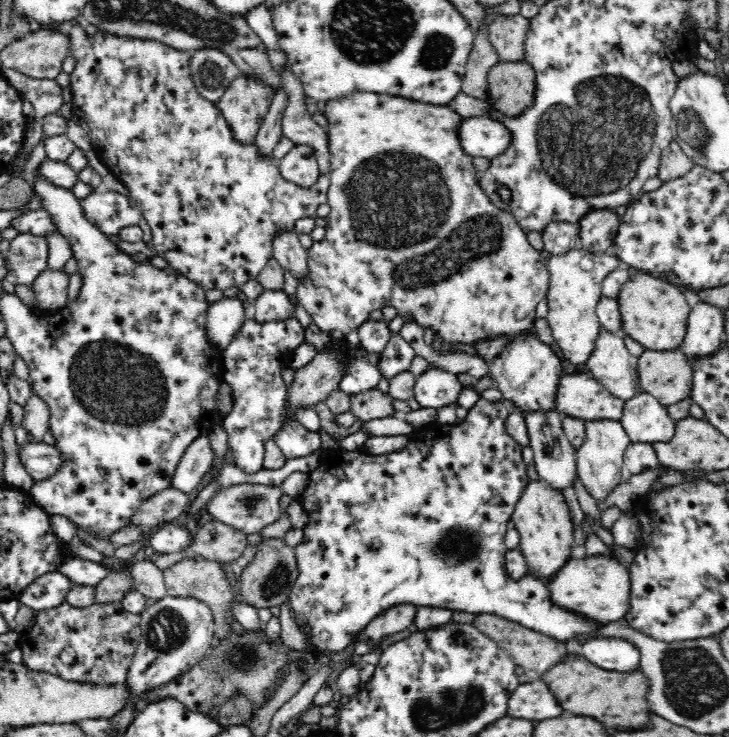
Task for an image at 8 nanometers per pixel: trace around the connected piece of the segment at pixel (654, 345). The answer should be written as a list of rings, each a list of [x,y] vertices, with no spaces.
[[[631,272],[618,294],[617,302],[622,321],[622,333],[639,342],[645,349],[669,351],[678,349],[682,344],[690,306],[684,292],[674,284],[658,276],[644,272]]]

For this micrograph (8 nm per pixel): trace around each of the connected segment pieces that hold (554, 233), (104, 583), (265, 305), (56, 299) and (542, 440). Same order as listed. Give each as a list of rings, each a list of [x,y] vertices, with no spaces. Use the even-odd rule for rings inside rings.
[[[550,222],[542,230],[543,248],[551,255],[566,254],[569,250],[583,248],[579,238],[578,224],[568,222]]]
[[[125,566],[112,568],[106,578],[96,584],[95,602],[108,604],[108,602],[121,601],[126,592],[132,589],[135,589],[135,586],[128,568]]]
[[[265,290],[256,299],[254,320],[256,322],[272,322],[295,316],[294,303],[283,290]]]
[[[46,268],[31,284],[30,288],[43,313],[54,312],[67,304],[68,278],[64,270]]]
[[[557,409],[534,411],[522,414],[530,437],[529,446],[534,451],[535,469],[540,479],[548,482],[553,489],[564,490],[573,486],[577,476],[575,452],[577,451],[563,432],[561,419],[563,415]]]

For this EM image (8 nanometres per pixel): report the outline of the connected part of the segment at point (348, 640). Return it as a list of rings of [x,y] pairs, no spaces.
[[[478,399],[472,409],[469,409],[466,418],[456,421],[452,425],[442,425],[432,423],[423,428],[415,428],[415,432],[409,436],[409,442],[399,451],[390,454],[372,455],[356,451],[339,450],[342,453],[340,460],[336,462],[322,462],[320,466],[309,472],[309,482],[304,492],[299,496],[300,504],[312,502],[318,504],[314,510],[306,513],[308,522],[303,526],[304,542],[294,546],[296,555],[296,567],[298,567],[298,578],[289,594],[289,606],[293,608],[295,623],[300,626],[307,626],[310,634],[307,636],[308,644],[320,656],[329,657],[331,654],[345,651],[352,642],[355,642],[363,633],[362,631],[380,614],[384,614],[388,608],[398,606],[398,604],[413,604],[416,607],[438,606],[452,611],[470,612],[479,615],[480,613],[490,613],[517,622],[526,628],[535,630],[538,633],[546,634],[558,642],[562,640],[574,640],[574,634],[594,634],[602,624],[597,621],[587,620],[583,616],[570,612],[567,608],[555,604],[549,596],[548,583],[526,573],[518,580],[511,580],[506,570],[504,570],[505,552],[504,536],[506,530],[511,526],[511,514],[514,512],[516,503],[530,482],[526,473],[526,463],[522,459],[522,445],[514,441],[507,434],[505,429],[506,418],[514,412],[510,401],[502,399],[498,402],[489,402],[486,399]]]

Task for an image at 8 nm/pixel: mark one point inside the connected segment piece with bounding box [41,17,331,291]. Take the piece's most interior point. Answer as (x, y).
(214, 205)

